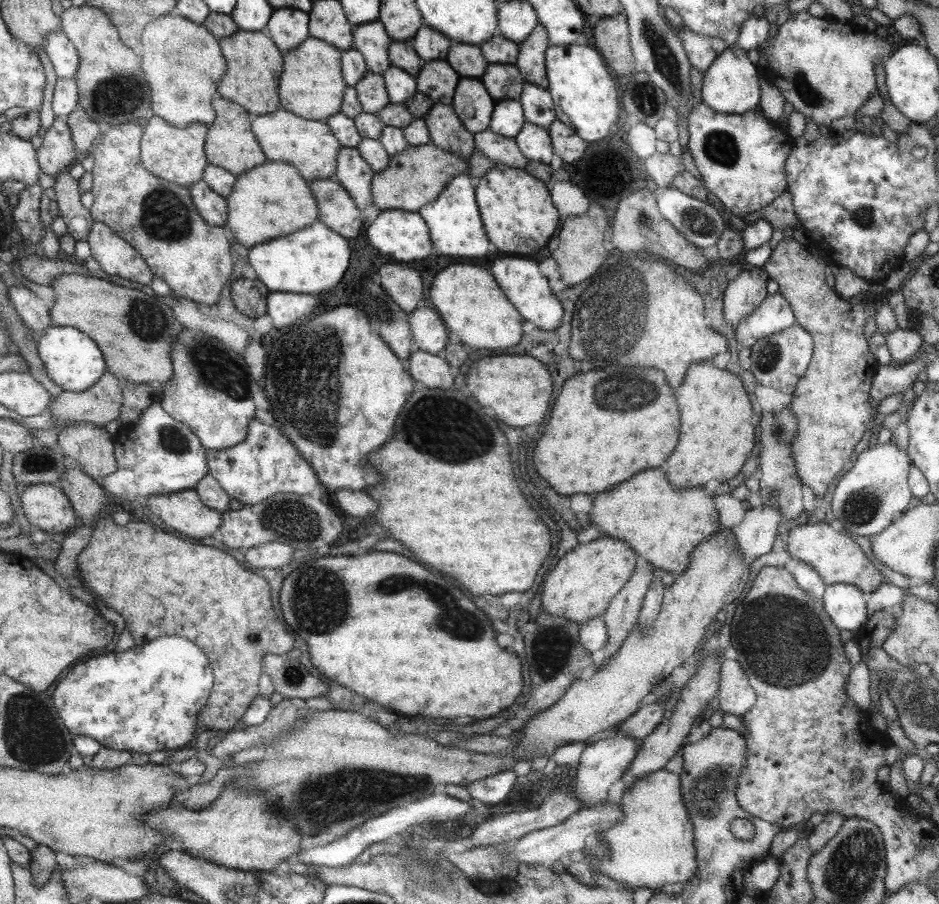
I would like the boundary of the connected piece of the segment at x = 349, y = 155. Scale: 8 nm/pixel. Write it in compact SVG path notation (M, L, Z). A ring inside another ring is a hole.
M341 147L340 152L337 153L336 174L333 179L348 191L361 210L372 205L374 173L356 148Z

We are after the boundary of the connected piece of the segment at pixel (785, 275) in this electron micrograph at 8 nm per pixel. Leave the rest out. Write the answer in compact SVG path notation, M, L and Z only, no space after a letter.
M783 237L772 250L769 260L762 266L762 270L768 273L768 279L777 283L778 293L783 295L792 307L795 324L802 326L812 340L809 364L791 394L789 408L799 423L792 442L792 458L796 460L796 472L801 478L801 484L807 485L814 496L823 496L835 474L850 466L849 456L853 452L853 446L859 442L867 422L871 420L871 410L874 408L869 406L869 386L872 386L872 378L878 366L863 335L865 318L874 315L878 305L869 306L859 302L851 304L851 299L839 300L839 293L827 288L823 282L824 261L811 256L807 250L801 248L801 244Z

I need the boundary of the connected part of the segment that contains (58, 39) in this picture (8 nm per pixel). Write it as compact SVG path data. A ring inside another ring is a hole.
M63 30L51 33L45 39L43 48L59 78L76 78L80 67L80 57L75 44Z

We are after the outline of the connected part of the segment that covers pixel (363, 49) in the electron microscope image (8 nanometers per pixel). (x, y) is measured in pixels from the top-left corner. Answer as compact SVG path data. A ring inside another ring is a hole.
M380 22L356 25L352 29L352 49L360 51L364 55L364 61L367 63L367 72L383 74L390 67L388 59L388 47L390 44L391 41Z

